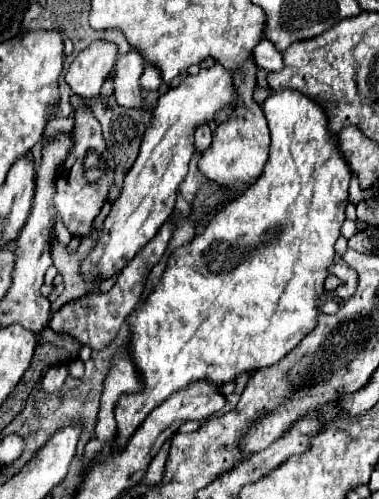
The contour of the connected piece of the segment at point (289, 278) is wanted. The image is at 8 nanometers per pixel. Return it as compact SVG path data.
M271 90L271 94L263 100L261 104L267 124L269 124L269 132L271 132L271 150L269 150L269 164L265 166L263 176L251 184L243 194L239 194L235 200L231 200L205 228L205 232L197 238L191 240L191 244L177 248L167 264L167 270L161 278L161 282L155 286L155 290L147 296L147 300L133 312L131 320L129 320L129 352L141 372L143 378L143 392L139 394L131 394L131 396L123 396L119 400L119 404L115 406L115 420L119 424L119 440L117 446L125 446L125 442L129 440L129 436L135 432L135 428L147 418L147 414L159 406L163 400L167 400L173 392L179 392L183 388L187 388L193 382L199 380L209 380L215 384L227 384L233 382L237 378L237 374L243 372L253 372L265 366L273 366L275 362L279 362L289 350L293 350L303 336L307 336L307 332L311 332L311 328L315 328L317 324L317 316L319 316L319 302L325 296L325 288L323 282L329 274L329 266L333 264L335 258L335 240L341 234L341 226L345 222L345 206L347 206L347 188L349 188L349 180L351 180L351 170L347 160L343 158L343 152L339 148L337 136L331 132L329 122L327 122L327 112L323 110L323 106L319 102L315 102L313 98L297 92L297 90Z

